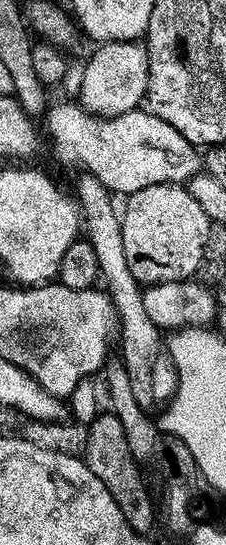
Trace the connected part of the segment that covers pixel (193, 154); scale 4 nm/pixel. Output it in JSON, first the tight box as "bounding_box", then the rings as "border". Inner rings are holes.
{"bounding_box":[48,102,203,196],"border":[[[73,102],[48,107],[53,154],[69,166],[82,162],[84,169],[114,195],[128,196],[151,184],[185,184],[202,169],[203,158],[198,147],[192,146],[179,131],[167,124],[167,120],[159,120],[159,116],[148,109],[138,108],[108,119],[88,114],[84,106]]]}

